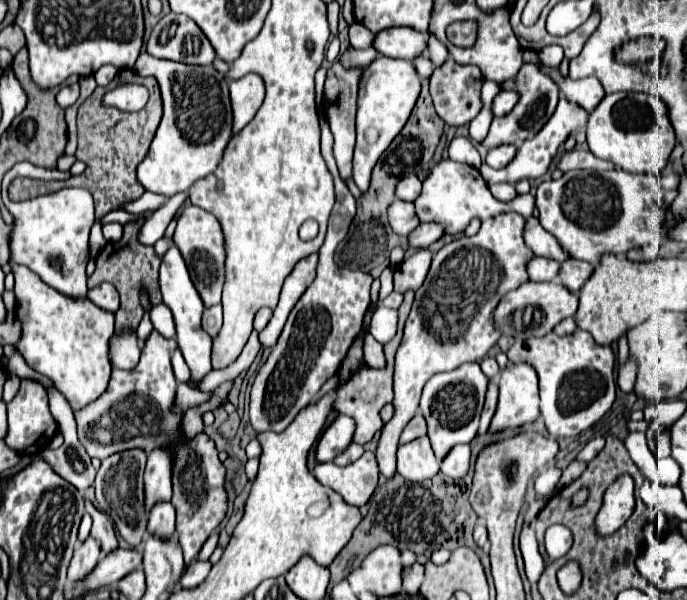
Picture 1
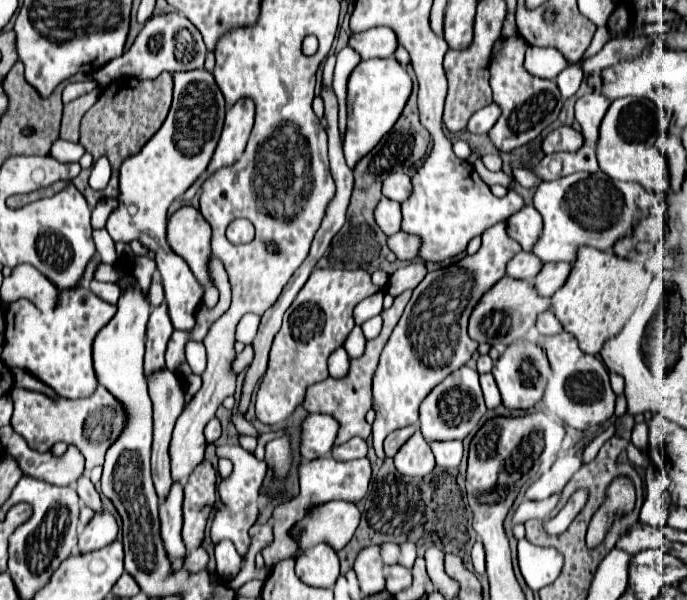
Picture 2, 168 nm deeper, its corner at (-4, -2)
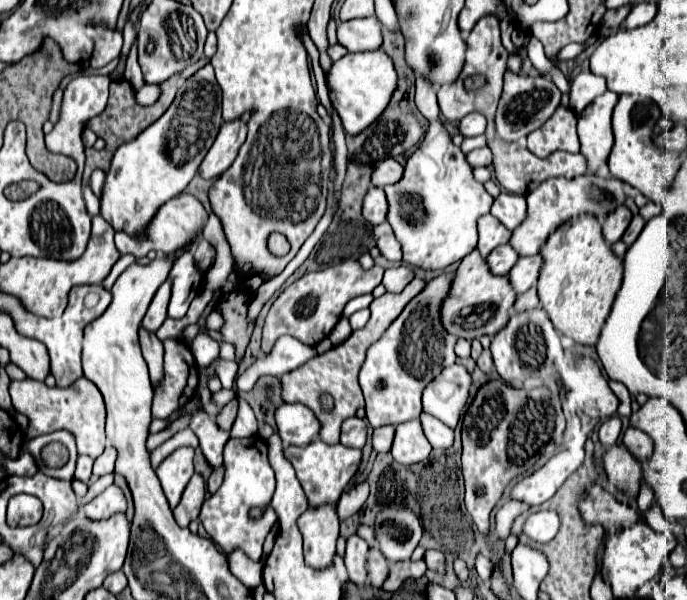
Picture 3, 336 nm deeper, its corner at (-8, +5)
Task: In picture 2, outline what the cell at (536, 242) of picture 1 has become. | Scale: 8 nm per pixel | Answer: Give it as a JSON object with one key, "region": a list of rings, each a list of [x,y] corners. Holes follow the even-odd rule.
{"region":[[[523,206],[519,212],[511,214],[507,220],[507,234],[517,240],[523,250],[531,250],[531,244],[539,238],[539,228],[541,228],[541,216],[535,212],[535,208]]]}

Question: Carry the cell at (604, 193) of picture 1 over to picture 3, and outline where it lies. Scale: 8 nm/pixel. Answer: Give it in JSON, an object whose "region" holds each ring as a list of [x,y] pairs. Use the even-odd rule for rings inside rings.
{"region":[[[585,173],[575,179],[567,177],[553,177],[543,181],[535,191],[527,195],[527,219],[513,231],[513,237],[509,245],[521,253],[521,255],[539,255],[539,249],[543,247],[543,241],[563,225],[563,221],[569,221],[571,217],[579,217],[583,213],[597,217],[603,221],[607,213],[613,213],[619,205],[625,205],[625,183],[621,183],[615,177],[599,177],[595,173]]]}

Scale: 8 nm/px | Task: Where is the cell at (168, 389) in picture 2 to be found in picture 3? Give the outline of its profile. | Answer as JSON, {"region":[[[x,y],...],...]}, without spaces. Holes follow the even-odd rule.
{"region":[[[143,327],[139,331],[139,341],[143,357],[149,365],[151,381],[153,385],[159,385],[159,381],[163,381],[163,343],[157,339],[155,333],[147,333]]]}

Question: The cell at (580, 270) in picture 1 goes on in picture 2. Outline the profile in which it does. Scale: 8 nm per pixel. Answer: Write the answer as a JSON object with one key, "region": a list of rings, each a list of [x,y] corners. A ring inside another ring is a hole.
{"region":[[[549,262],[549,264],[543,264],[541,272],[531,278],[531,286],[535,288],[535,292],[539,296],[549,298],[551,292],[555,292],[555,288],[559,288],[559,284],[563,284],[563,280],[567,280],[567,272],[569,270],[571,268],[569,268],[567,262]]]}

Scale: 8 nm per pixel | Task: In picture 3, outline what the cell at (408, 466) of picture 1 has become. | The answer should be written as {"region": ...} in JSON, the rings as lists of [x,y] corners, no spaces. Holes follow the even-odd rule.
{"region":[[[419,419],[397,425],[397,433],[395,433],[393,449],[391,449],[395,461],[399,461],[403,465],[423,463],[429,459],[431,449],[433,447],[425,437],[423,427],[419,425]]]}

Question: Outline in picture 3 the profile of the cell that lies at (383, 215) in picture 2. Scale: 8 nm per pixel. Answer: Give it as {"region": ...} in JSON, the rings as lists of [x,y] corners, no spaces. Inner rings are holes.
{"region":[[[371,187],[367,191],[363,201],[363,217],[373,225],[387,221],[387,195],[383,193],[383,189]]]}

